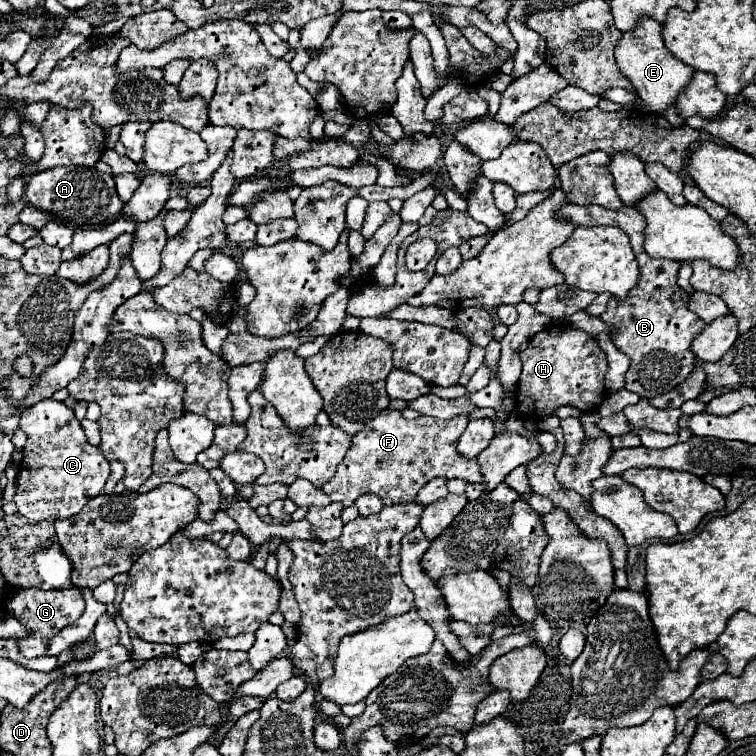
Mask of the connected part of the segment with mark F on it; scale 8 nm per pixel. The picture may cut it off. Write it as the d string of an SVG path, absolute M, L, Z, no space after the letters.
M381 411L371 419L359 435L353 437L345 459L339 463L335 477L323 485L323 491L331 501L339 501L345 507L353 505L363 493L375 493L389 503L409 503L417 497L419 489L435 477L459 477L469 483L485 483L477 459L467 459L457 451L457 441L467 427L467 417L455 417L449 421L419 417L415 421L403 419L401 411Z

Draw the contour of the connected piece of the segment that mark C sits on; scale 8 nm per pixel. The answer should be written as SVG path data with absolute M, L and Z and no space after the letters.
M41 399L33 407L21 411L19 429L25 431L27 445L23 449L23 461L19 463L17 493L13 501L23 517L29 521L49 517L63 519L79 513L91 497L103 491L111 473L109 461L99 447L87 443L71 407L55 399Z

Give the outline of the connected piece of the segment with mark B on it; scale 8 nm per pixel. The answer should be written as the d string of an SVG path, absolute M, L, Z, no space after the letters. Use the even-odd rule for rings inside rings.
M647 253L637 255L639 263L639 281L629 291L629 297L619 301L611 299L607 311L601 319L613 325L613 343L619 351L629 355L631 367L625 375L625 389L633 391L645 399L653 399L675 389L683 383L689 373L695 369L695 355L689 351L691 341L699 331L703 331L703 319L699 319L693 311L687 311L687 293L677 285L677 273L681 263L671 259L653 259ZM667 291L679 291L679 303L671 301Z

